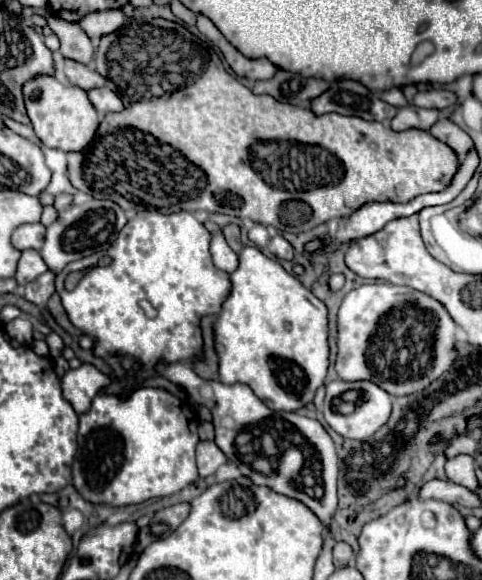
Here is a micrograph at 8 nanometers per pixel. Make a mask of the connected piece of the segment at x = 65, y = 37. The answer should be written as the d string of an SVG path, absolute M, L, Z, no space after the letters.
M51 16L47 24L59 36L59 40L61 40L59 50L65 58L81 62L81 64L91 62L93 46L91 46L91 40L83 34L83 30L79 30L79 24L63 22L61 18L55 18L55 16Z

